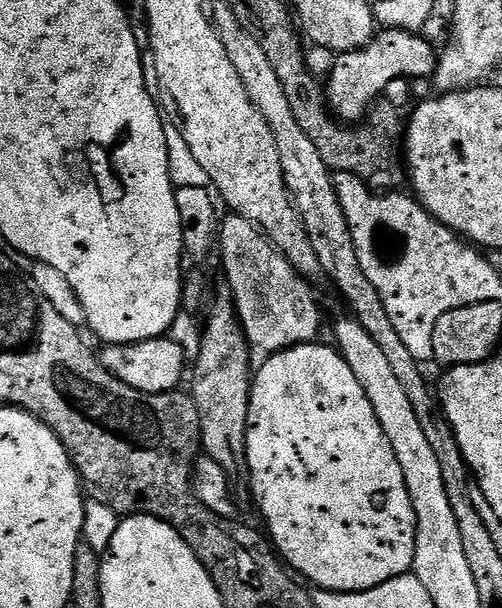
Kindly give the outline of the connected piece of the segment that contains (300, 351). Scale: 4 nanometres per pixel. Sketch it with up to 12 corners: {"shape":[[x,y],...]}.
{"shape":[[335,346],[255,368],[246,471],[321,591],[415,561],[406,477]]}

